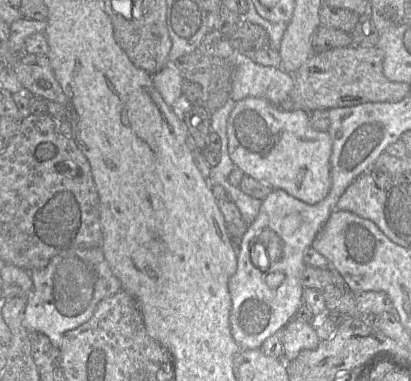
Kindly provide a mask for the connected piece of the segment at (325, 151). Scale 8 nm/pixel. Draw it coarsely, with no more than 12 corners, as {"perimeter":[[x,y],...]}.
{"perimeter":[[236,102],[237,168],[313,205],[331,188],[332,140],[309,112]]}

